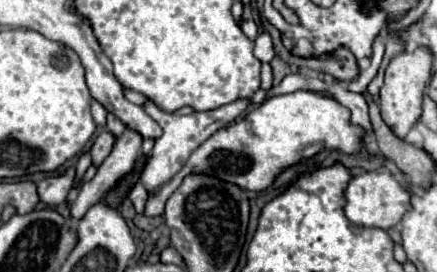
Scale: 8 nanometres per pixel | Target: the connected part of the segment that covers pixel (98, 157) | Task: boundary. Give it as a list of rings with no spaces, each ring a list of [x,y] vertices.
[[[103,129],[103,131],[97,135],[97,139],[95,139],[93,147],[91,147],[93,165],[101,165],[101,163],[103,163],[103,159],[111,153],[113,143],[115,143],[115,135],[113,135],[111,131],[107,131],[107,129]]]

